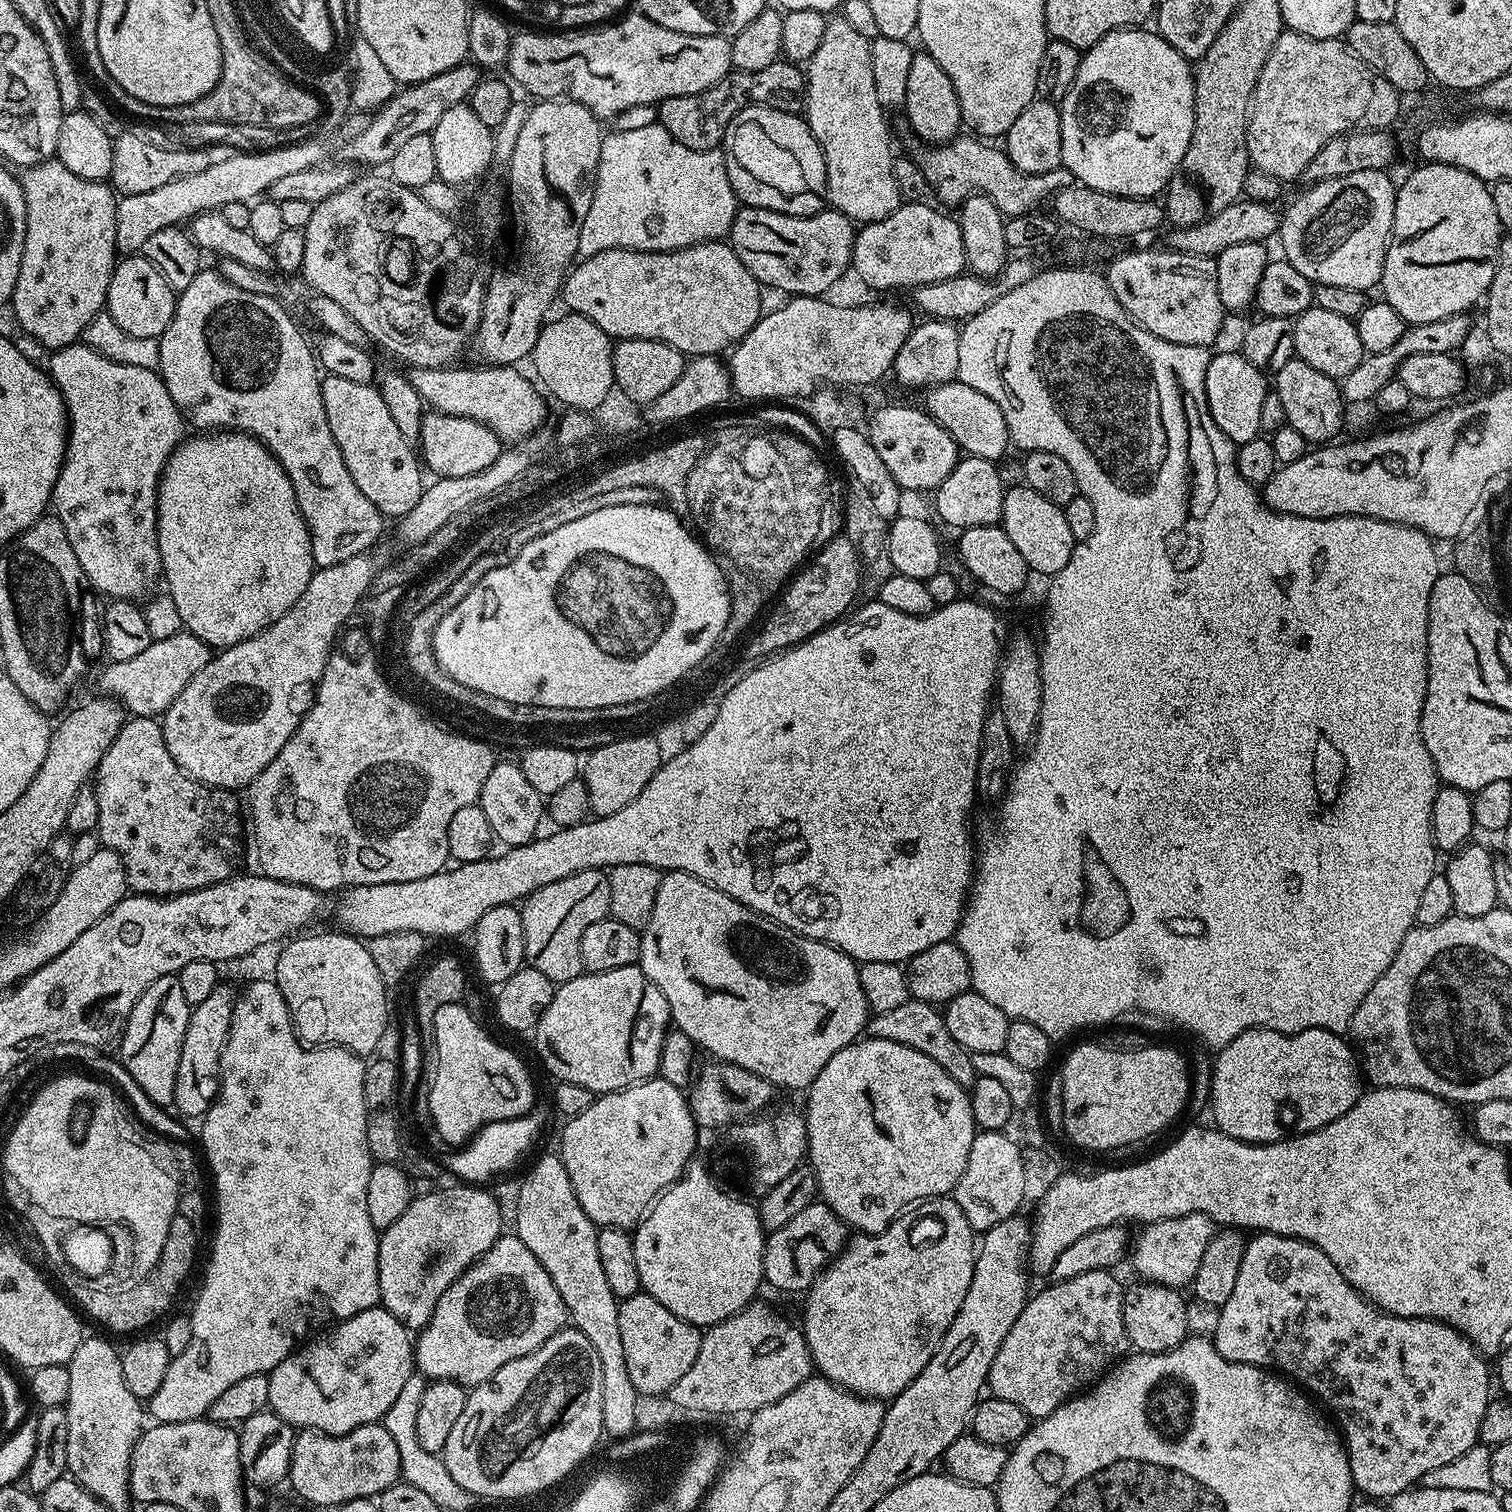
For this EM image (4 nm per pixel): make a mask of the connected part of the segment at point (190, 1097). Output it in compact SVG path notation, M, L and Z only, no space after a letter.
M224 982L217 984L210 998L205 998L192 1008L190 1022L186 1026L186 1038L182 1038L182 1055L178 1057L178 1074L174 1078L172 1104L181 1117L203 1117L208 1107L216 1100L216 1095L220 1093L220 1059L230 1030L234 1003L234 992L231 992L226 984Z

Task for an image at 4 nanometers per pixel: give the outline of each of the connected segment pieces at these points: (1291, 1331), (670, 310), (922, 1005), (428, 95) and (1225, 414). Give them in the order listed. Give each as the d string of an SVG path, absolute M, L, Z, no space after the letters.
M1262 1232L1253 1237L1253 1240L1251 1237L1244 1245L1242 1266L1238 1266L1238 1279L1234 1282L1234 1291L1230 1293L1230 1298L1226 1298L1226 1302L1219 1307L1218 1330L1214 1337L1218 1354L1222 1354L1222 1358L1230 1362L1253 1364L1259 1368L1275 1370L1291 1378L1301 1389L1311 1393L1321 1405L1324 1403L1332 1411L1331 1419L1344 1441L1344 1447L1348 1449L1352 1483L1357 1493L1365 1492L1368 1495L1365 1497L1368 1498L1384 1498L1380 1496L1391 1498L1402 1494L1406 1489L1419 1485L1423 1475L1429 1474L1430 1470L1437 1470L1440 1466L1454 1462L1478 1444L1482 1414L1486 1414L1486 1406L1490 1399L1490 1393L1488 1393L1489 1361L1461 1332L1437 1320L1392 1316L1389 1312L1377 1308L1361 1292L1354 1290L1350 1282L1342 1278L1338 1266L1334 1266L1334 1262L1330 1262L1330 1258L1326 1258L1326 1254L1322 1254L1322 1250L1318 1250L1318 1246L1310 1242L1269 1232Z
M708 240L705 244L695 244L673 252L611 248L593 256L585 256L564 278L562 304L564 300L568 312L577 312L579 316L590 318L590 322L594 322L594 326L601 328L613 341L660 340L677 348L685 357L695 358L724 354L739 344L742 337L760 320L760 292L762 285L754 278L754 274L750 274L750 270L746 270L746 266L742 266L731 244Z
M910 998L895 1010L875 1013L869 1019L866 1032L871 1039L898 1042L902 1046L910 1046L910 1050L918 1050L926 1054L926 1058L938 1062L938 1066L942 1066L942 1070L946 1070L946 1074L950 1074L950 1078L954 1078L954 1082L958 1082L965 1090L971 1089L976 1081L972 1053L967 1052L950 1035L950 1030L946 1030L943 1011L937 1005Z
M465 62L446 70L442 74L434 74L434 78L426 78L426 82L409 84L401 87L396 95L390 97L365 123L364 128L356 136L347 141L343 159L353 165L384 164L391 165L394 153L400 149L414 134L430 134L434 126L450 110L450 106L465 103L471 97L474 86L482 79L482 72L475 63Z
M1239 351L1220 352L1211 357L1206 370L1206 398L1208 409L1222 434L1239 446L1261 435L1260 423L1266 398L1270 394L1270 380Z

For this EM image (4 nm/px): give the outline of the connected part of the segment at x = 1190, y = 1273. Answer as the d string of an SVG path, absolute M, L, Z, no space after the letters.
M1195 1212L1173 1220L1159 1220L1139 1229L1140 1237L1135 1237L1130 1248L1132 1268L1139 1279L1153 1284L1165 1284L1177 1290L1191 1285L1198 1274L1198 1262L1206 1254L1206 1246L1214 1235L1214 1221L1209 1216Z

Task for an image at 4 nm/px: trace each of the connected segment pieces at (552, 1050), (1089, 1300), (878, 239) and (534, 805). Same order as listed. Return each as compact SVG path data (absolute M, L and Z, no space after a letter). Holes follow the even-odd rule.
M631 964L618 970L584 972L557 987L550 1006L536 1023L534 1037L540 1060L556 1075L557 1081L586 1086L594 1094L618 1092L630 1084L651 1080L659 1073L662 1046L670 1031L666 998L651 984L639 966Z
M1102 1268L1090 1270L1090 1274L1078 1274L1078 1278L1049 1283L1049 1288L1042 1289L1037 1296L1035 1293L1022 1314L1018 1314L1014 1326L1010 1326L1010 1334L998 1346L998 1354L994 1354L986 1381L991 1395L1014 1402L1029 1418L1039 1418L1058 1410L1058 1406L1105 1375L1130 1348L1122 1314L1125 1289L1112 1275Z
M904 202L899 208L894 210L894 214L890 214L881 220L873 220L871 224L865 224L856 233L856 241L852 247L851 271L857 272L866 283L872 288L909 288L915 290L922 287L923 284L937 284L946 278L954 278L961 275L965 271L968 259L966 258L966 250L962 242L962 230L960 229L959 219L955 215L947 216L944 212L939 212L936 208L931 208L928 202Z
M497 762L494 770L482 785L482 794L478 801L482 814L490 821L490 830L497 841L508 848L517 848L537 839L541 831L540 819L546 816L546 800L534 786L530 786L526 774L522 774L519 763L504 764ZM537 831L537 832L536 832Z

